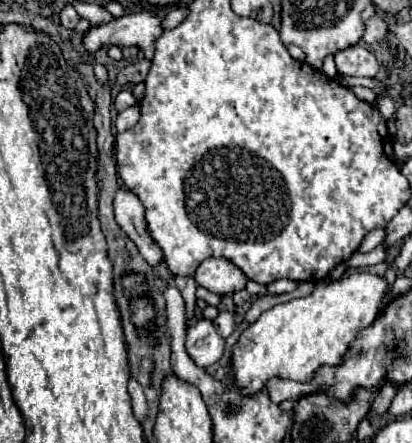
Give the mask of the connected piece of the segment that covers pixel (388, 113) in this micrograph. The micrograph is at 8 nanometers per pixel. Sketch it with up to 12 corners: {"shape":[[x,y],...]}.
{"shape":[[346,77],[344,85],[364,85],[376,93],[376,107],[384,119],[396,113],[394,101],[374,79]]}

